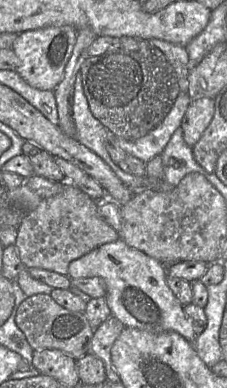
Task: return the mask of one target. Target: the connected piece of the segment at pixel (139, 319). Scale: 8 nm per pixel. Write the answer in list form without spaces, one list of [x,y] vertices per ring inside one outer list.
[[[122,238],[103,244],[68,266],[71,279],[101,277],[106,284],[106,302],[125,327],[152,332],[174,331],[194,344],[196,334],[184,306],[167,285],[167,266],[144,252],[130,247]]]

